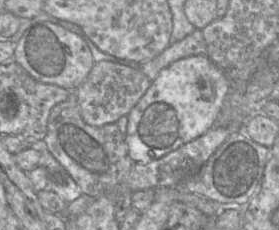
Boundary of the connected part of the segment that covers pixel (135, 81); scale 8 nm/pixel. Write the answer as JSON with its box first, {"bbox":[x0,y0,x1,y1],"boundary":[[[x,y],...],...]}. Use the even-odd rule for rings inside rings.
{"bbox":[76,62,151,126],"boundary":[[[95,62],[86,79],[76,89],[83,120],[92,126],[103,126],[128,115],[151,85],[151,80],[139,69],[118,62]]]}

